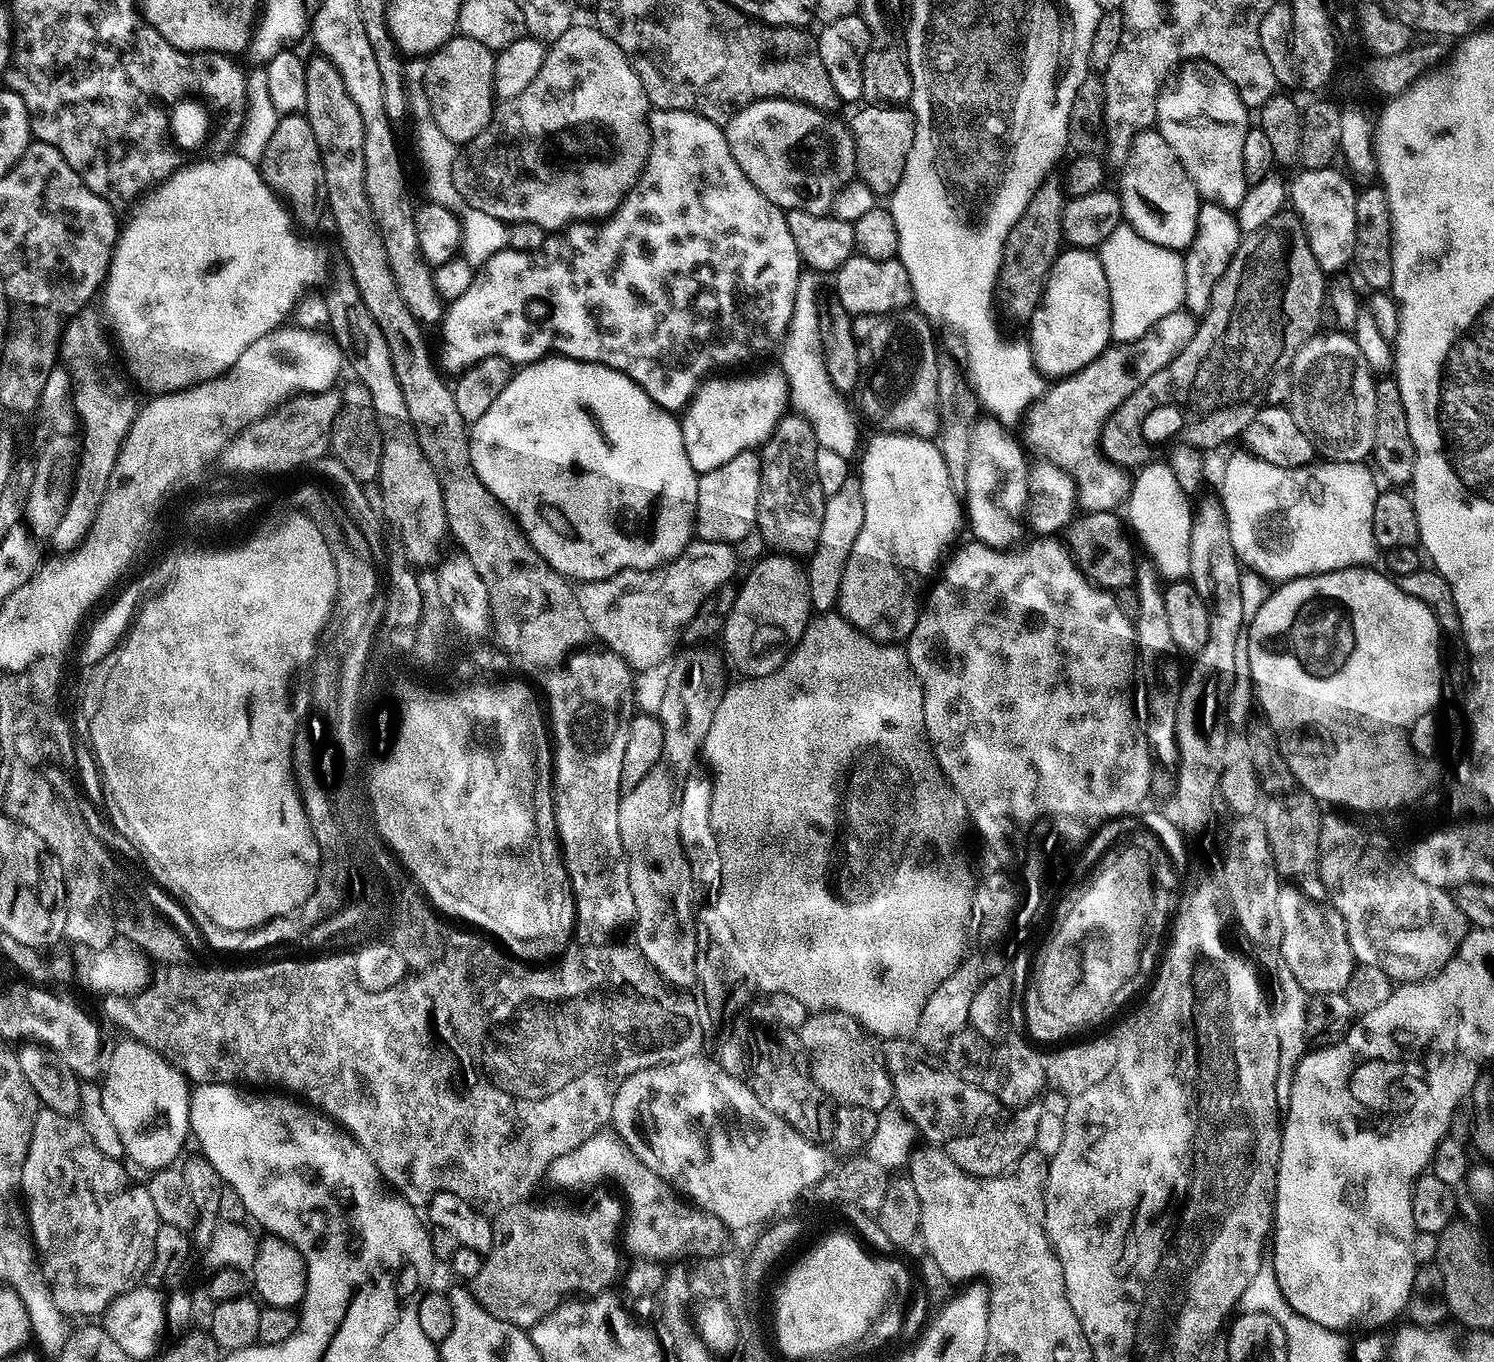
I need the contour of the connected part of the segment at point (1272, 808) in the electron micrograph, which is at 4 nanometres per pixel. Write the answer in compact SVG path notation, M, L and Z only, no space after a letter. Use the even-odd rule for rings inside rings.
M1288 790L1283 794L1276 794L1271 797L1268 805L1265 803L1262 808L1262 819L1266 826L1266 838L1270 842L1270 850L1274 854L1276 869L1281 877L1292 882L1304 882L1307 876L1315 877L1318 866L1318 834L1320 833L1320 817L1322 815L1321 805L1303 790Z

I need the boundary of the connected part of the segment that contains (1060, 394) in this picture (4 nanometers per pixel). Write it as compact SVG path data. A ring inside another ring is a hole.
M1181 310L1178 312L1171 312L1166 318L1162 318L1156 325L1153 326L1151 332L1148 332L1142 338L1137 340L1125 340L1123 342L1112 342L1109 343L1108 347L1105 348L1102 354L1098 354L1098 358L1094 362L1090 362L1084 367L1081 372L1077 372L1075 376L1065 376L1063 378L1057 379L1056 384L1047 389L1044 395L1040 397L1039 400L1033 403L1032 407L1028 409L1026 413L1026 419L1023 421L1022 429L1024 428L1024 436L1022 435L1022 440L1029 449L1033 448L1037 453L1037 457L1046 459L1050 461L1054 466L1061 468L1067 476L1074 482L1076 487L1076 502L1077 505L1084 512L1111 512L1113 510L1119 509L1127 501L1128 496L1132 492L1132 482L1133 477L1129 475L1124 468L1119 464L1115 464L1113 460L1109 460L1107 456L1101 451L1100 448L1100 432L1104 429L1104 423L1110 418L1110 414L1114 410L1118 410L1118 406L1122 406L1122 402L1126 402L1126 398L1130 398L1130 394L1134 394L1134 390L1138 390L1138 386L1142 386L1142 382L1146 382L1146 378L1152 377L1154 374L1158 374L1158 370L1162 370L1170 362L1174 362L1174 358L1178 355L1182 349L1186 346L1186 342L1190 342L1194 338L1196 333L1196 325L1198 323L1197 317L1193 316L1191 312L1187 310Z

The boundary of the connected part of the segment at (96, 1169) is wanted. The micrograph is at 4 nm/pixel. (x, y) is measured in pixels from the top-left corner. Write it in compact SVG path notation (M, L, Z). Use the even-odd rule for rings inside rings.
M41 1107L34 1118L34 1130L30 1138L30 1146L26 1154L26 1162L22 1166L22 1178L20 1179L19 1191L24 1192L24 1200L28 1203L28 1224L32 1227L30 1231L31 1239L38 1253L38 1263L40 1271L44 1273L44 1280L48 1283L48 1290L54 1298L54 1306L64 1316L75 1318L75 1316L96 1316L107 1312L108 1308L119 1296L130 1289L137 1287L147 1277L148 1268L152 1265L152 1255L154 1254L154 1234L158 1234L160 1229L160 1219L154 1210L154 1202L150 1202L150 1194L143 1183L135 1184L128 1177L125 1165L118 1160L106 1158L94 1142L90 1142L90 1134L86 1134L84 1125L79 1119L62 1114L54 1114L54 1110Z

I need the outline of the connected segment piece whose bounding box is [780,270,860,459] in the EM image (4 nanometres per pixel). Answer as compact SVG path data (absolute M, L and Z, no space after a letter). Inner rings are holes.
M811 270L801 273L798 290L795 291L793 313L788 332L780 351L781 371L788 378L791 409L808 421L814 430L819 447L837 451L851 459L859 449L858 426L848 408L845 395L837 390L826 371L824 347L821 346L820 302L818 298L819 275Z

